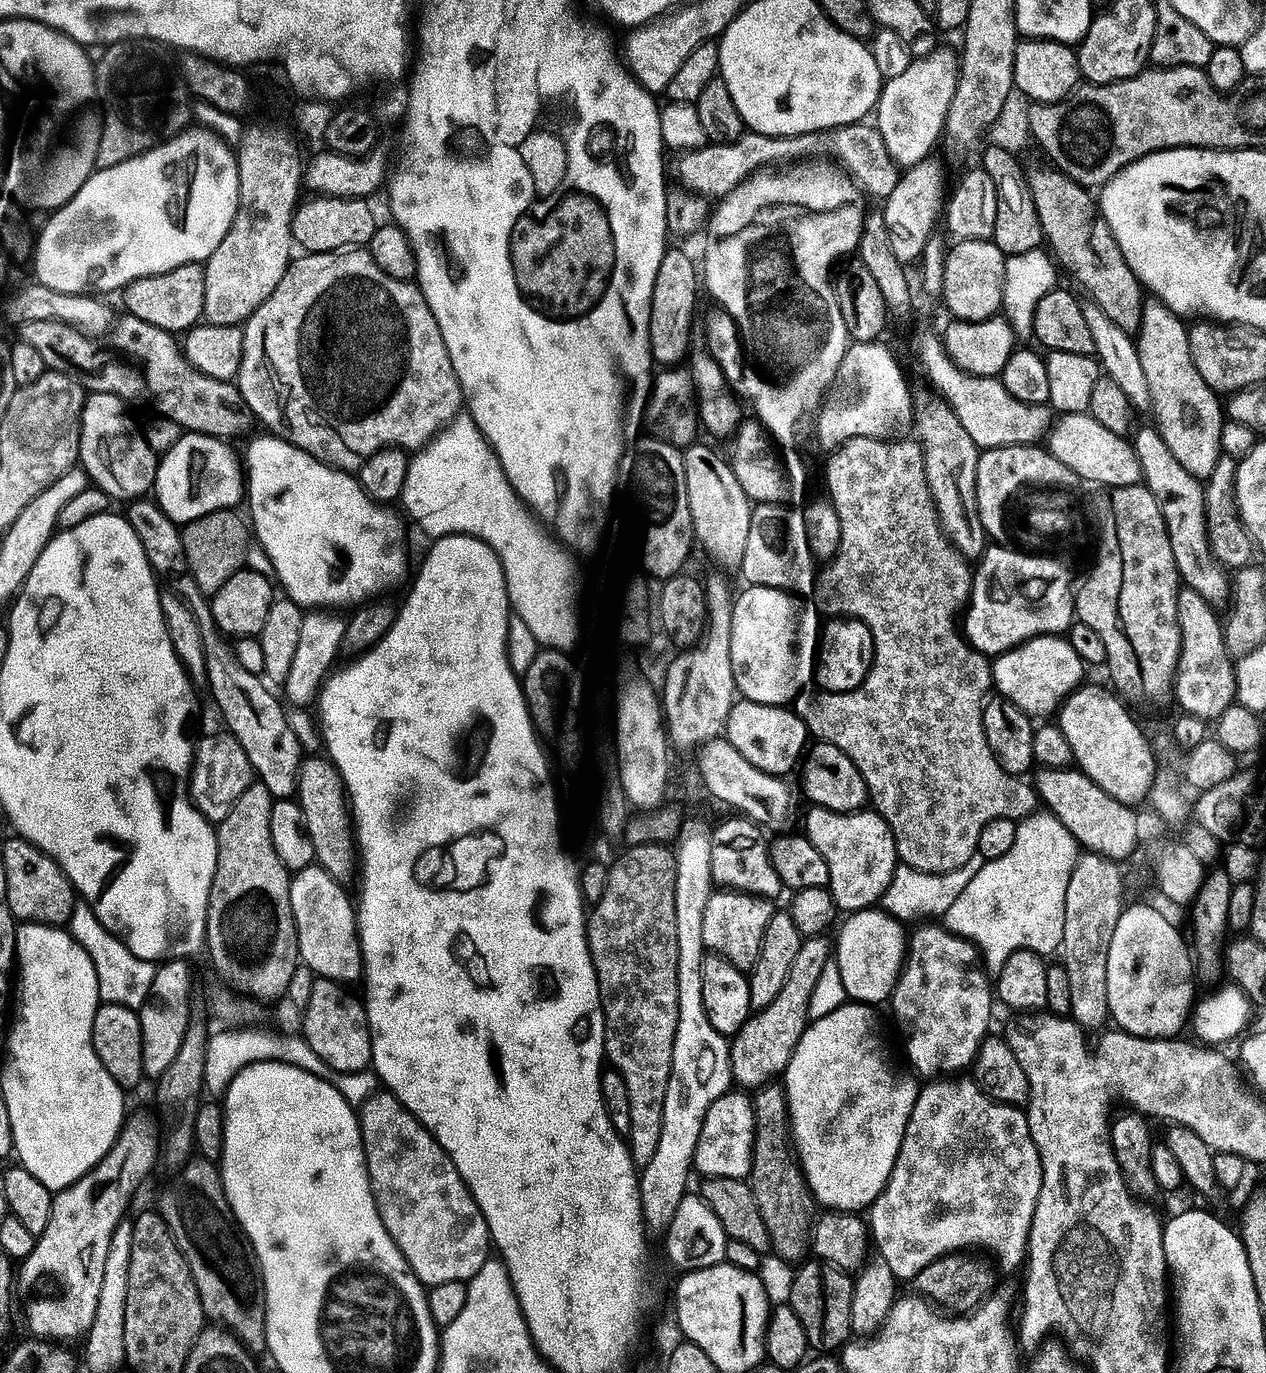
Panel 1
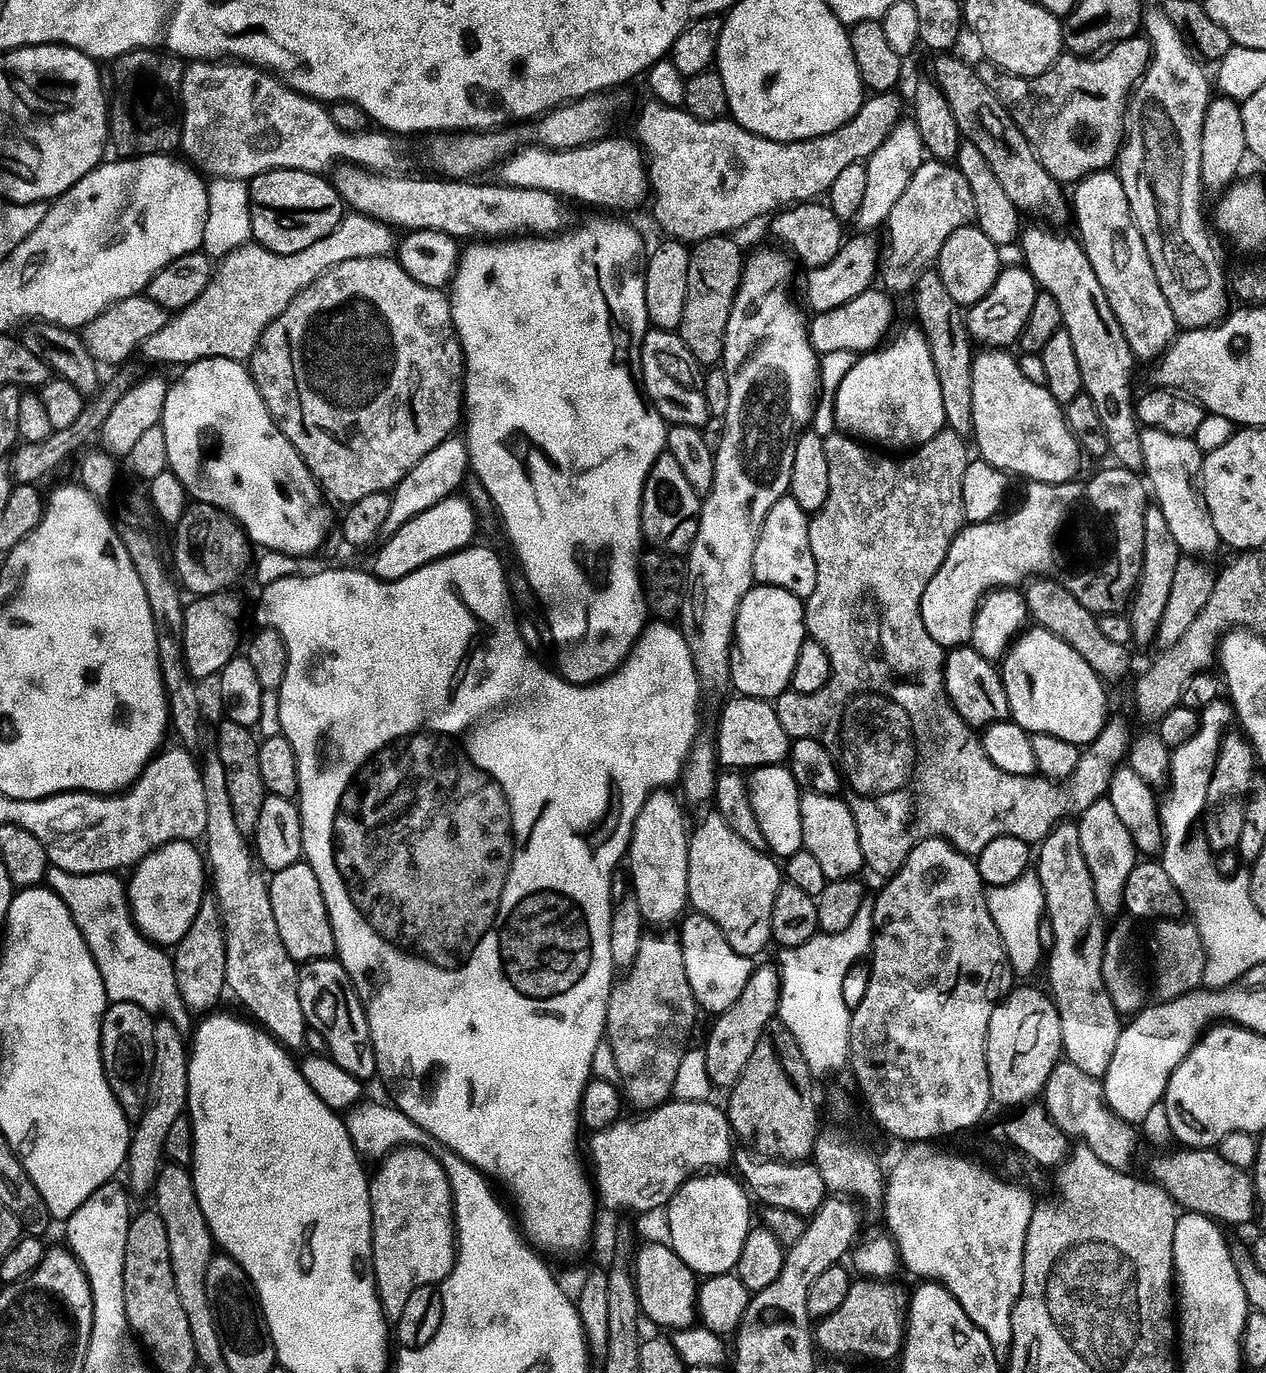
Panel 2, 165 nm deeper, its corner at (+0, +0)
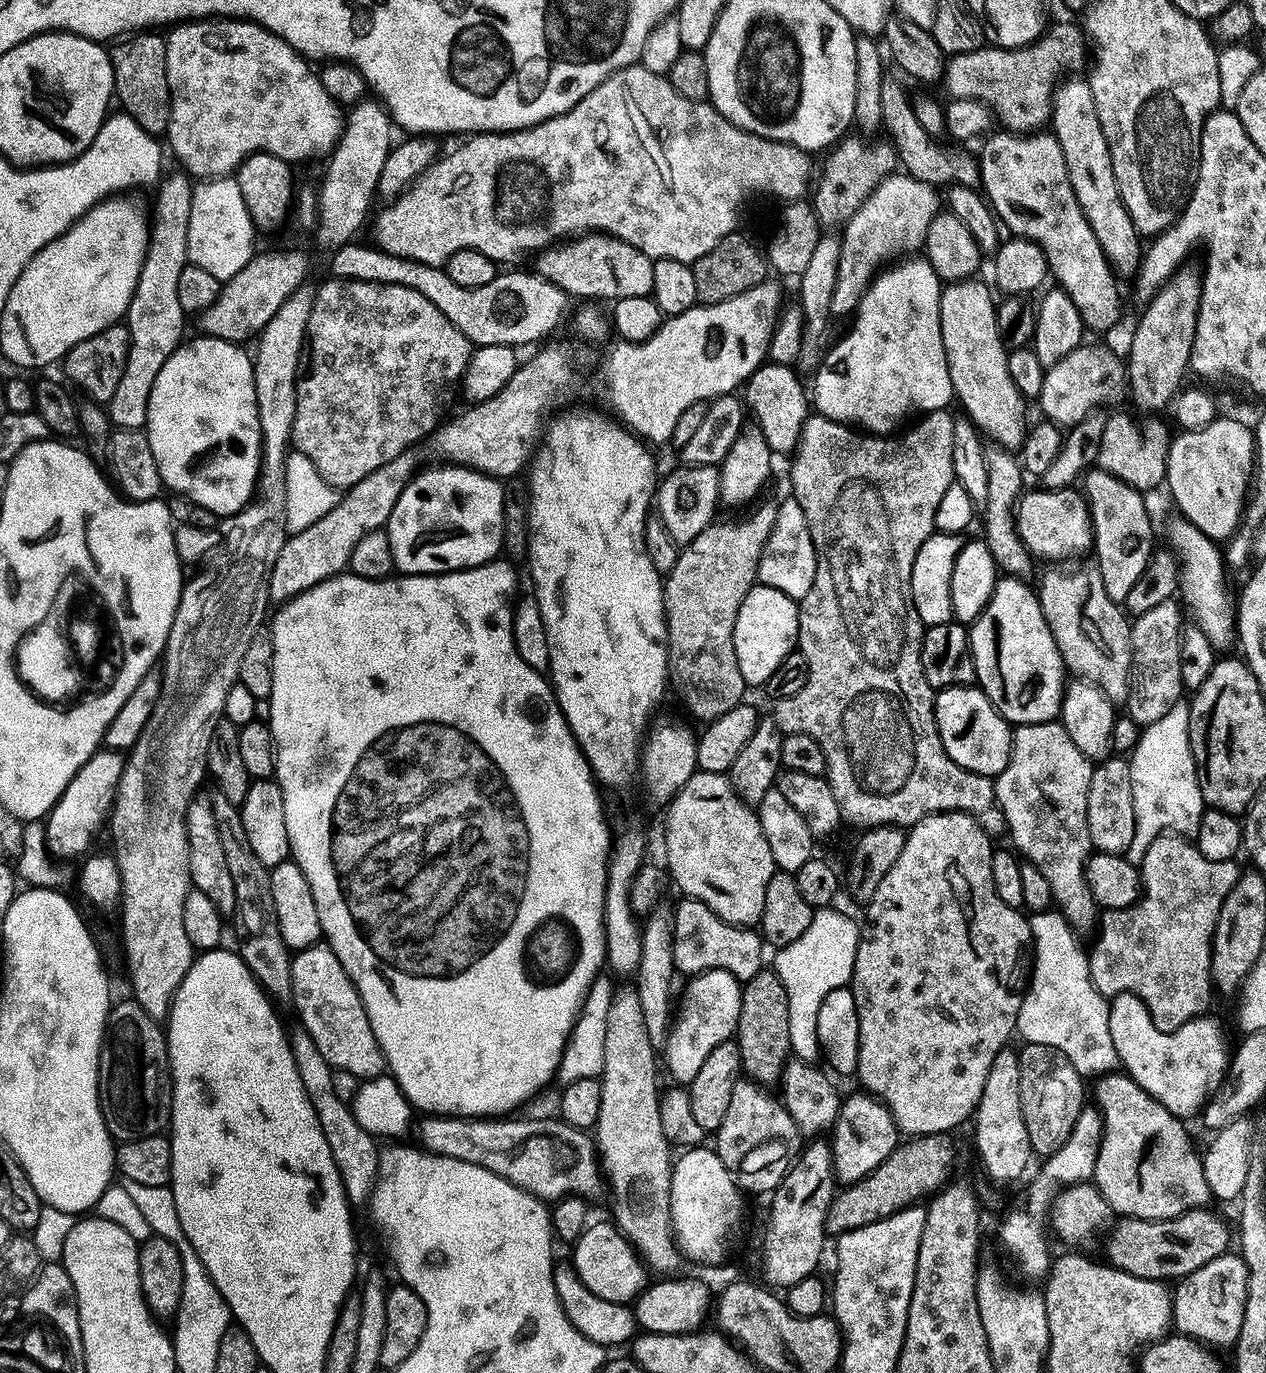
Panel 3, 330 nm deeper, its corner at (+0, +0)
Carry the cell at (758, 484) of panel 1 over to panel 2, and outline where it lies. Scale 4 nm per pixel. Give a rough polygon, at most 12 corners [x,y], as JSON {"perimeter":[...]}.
{"perimeter":[[649,329],[645,395],[670,426],[711,422],[703,367],[679,333]]}

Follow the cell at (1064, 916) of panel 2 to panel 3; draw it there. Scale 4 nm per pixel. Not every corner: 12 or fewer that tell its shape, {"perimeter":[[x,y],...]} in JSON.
{"perimeter":[[1025,724],[996,798],[1019,855],[1080,934],[1098,924],[1094,764]]}

